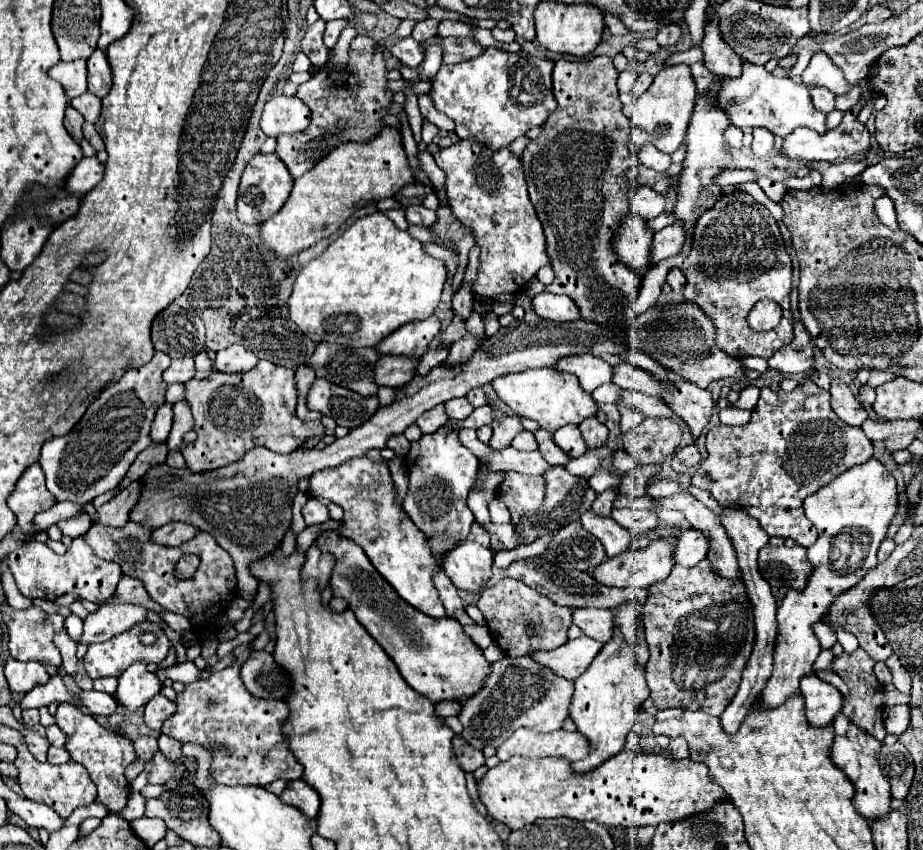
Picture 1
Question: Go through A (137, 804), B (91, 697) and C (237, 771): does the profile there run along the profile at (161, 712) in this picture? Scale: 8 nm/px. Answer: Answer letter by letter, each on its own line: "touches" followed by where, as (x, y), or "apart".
A: apart
B: apart
C: touches (169, 717)

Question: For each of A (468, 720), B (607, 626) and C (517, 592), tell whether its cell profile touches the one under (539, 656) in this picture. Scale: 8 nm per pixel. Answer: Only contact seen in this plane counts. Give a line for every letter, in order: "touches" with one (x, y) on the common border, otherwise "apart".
A: touches (548, 668)
B: touches (593, 638)
C: touches (546, 649)

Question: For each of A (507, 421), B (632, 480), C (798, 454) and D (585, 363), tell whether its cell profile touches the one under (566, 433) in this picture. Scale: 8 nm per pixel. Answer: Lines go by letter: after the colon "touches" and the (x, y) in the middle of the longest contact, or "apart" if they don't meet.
A: apart
B: apart
C: apart
D: apart

